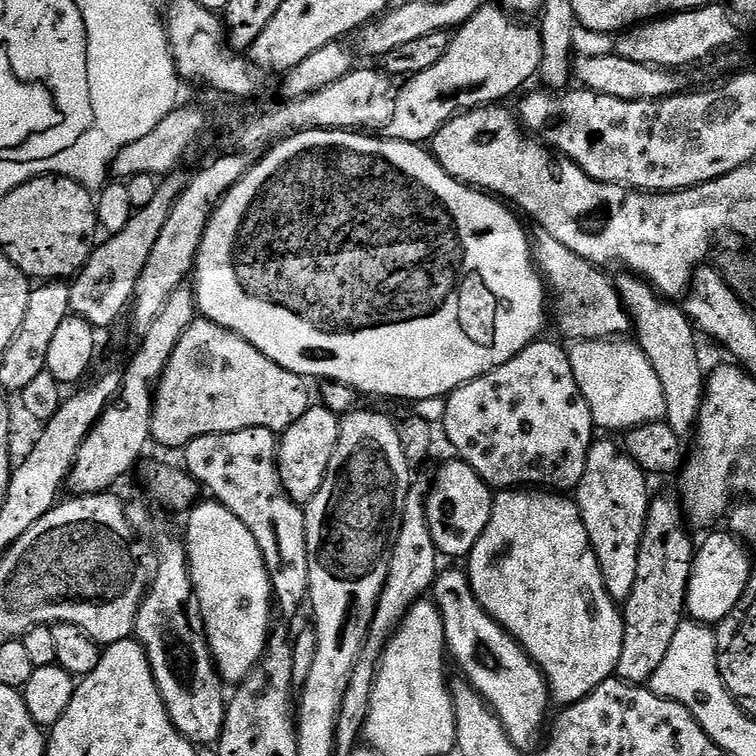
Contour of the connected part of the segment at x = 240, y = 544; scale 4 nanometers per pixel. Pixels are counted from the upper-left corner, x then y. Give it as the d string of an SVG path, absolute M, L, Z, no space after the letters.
M201 499L192 505L186 519L188 572L192 576L195 607L200 607L200 616L204 619L203 635L221 677L225 681L242 681L264 655L270 635L268 623L274 613L272 583L262 550L258 550L254 534L217 500Z

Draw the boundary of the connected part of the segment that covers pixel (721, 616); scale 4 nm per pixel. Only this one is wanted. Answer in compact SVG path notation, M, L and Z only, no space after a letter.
M712 530L707 533L704 541L699 541L695 549L696 557L692 563L692 574L688 583L687 615L695 623L719 626L738 606L750 578L754 574L749 549L744 541L736 539L727 530Z

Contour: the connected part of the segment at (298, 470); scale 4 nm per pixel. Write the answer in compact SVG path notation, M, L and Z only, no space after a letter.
M309 406L306 414L294 422L285 432L279 433L278 447L276 450L276 465L282 486L286 494L298 505L306 506L318 494L322 482L326 478L326 470L330 466L330 458L334 454L334 446L338 446L341 417L323 406Z

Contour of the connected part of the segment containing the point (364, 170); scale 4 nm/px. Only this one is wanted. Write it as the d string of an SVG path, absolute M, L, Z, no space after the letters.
M309 128L306 132L293 132L292 135L285 136L279 142L273 143L267 149L269 152L261 160L257 159L253 163L249 172L223 196L219 204L213 208L211 216L208 217L208 225L204 231L204 237L198 246L194 275L190 280L191 287L196 293L196 310L203 319L209 320L241 336L246 342L253 344L262 354L266 354L266 358L270 358L278 366L282 366L299 376L305 378L317 376L317 381L344 384L348 388L356 389L357 393L360 394L369 392L372 396L393 396L396 400L409 400L409 402L434 398L435 396L447 397L448 393L453 392L456 388L461 388L466 382L470 382L479 376L485 376L490 370L510 362L510 358L517 356L525 346L531 344L533 340L543 333L540 331L544 328L544 316L546 320L546 285L544 278L537 269L536 261L532 259L530 236L524 233L524 228L520 225L521 217L505 201L483 190L477 190L469 185L461 184L453 176L445 174L442 166L427 147L419 144L407 144L401 140L393 140L391 138L375 140L372 136L375 135L361 134L356 130Z

